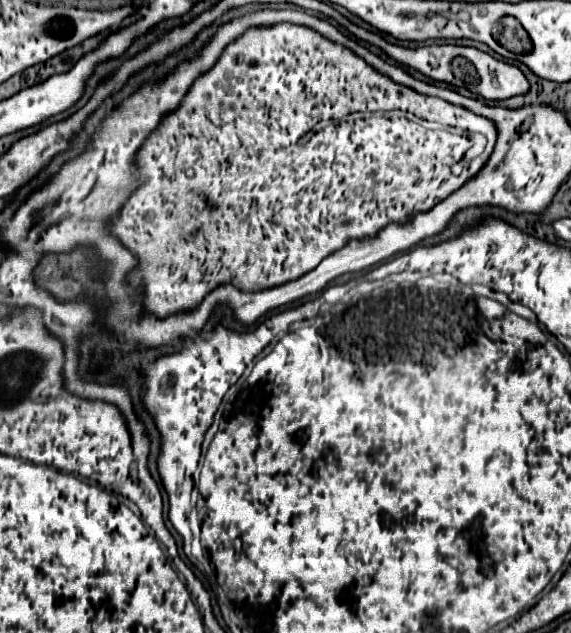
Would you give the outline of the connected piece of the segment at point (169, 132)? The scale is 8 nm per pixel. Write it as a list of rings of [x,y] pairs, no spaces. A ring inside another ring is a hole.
[[[284,22],[272,26],[250,26],[244,34],[240,34],[222,50],[222,54],[210,70],[202,72],[194,80],[194,84],[184,94],[182,104],[176,110],[162,116],[160,124],[146,136],[132,162],[136,188],[118,212],[118,218],[106,222],[106,230],[138,258],[138,264],[126,274],[126,282],[132,288],[132,292],[140,298],[142,316],[154,316],[158,320],[164,320],[180,312],[190,312],[196,306],[200,306],[200,302],[220,284],[232,284],[242,292],[262,292],[268,288],[276,288],[290,280],[302,278],[312,268],[316,268],[326,256],[344,248],[350,240],[376,238],[378,232],[392,222],[408,224],[418,212],[432,210],[436,204],[446,200],[452,192],[456,192],[468,180],[474,178],[474,174],[470,172],[460,176],[452,174],[452,166],[458,164],[464,158],[464,154],[472,148],[474,132],[484,134],[490,148],[494,148],[498,130],[496,124],[488,120],[490,118],[478,116],[464,106],[450,104],[438,96],[420,94],[404,84],[390,80],[388,76],[372,68],[354,50],[320,36],[320,32],[308,26]],[[312,130],[315,133],[311,139],[304,144],[298,144],[298,140]],[[186,172],[188,176],[193,176],[196,172],[196,180],[190,180]],[[206,200],[214,202],[214,210],[206,208]]]

